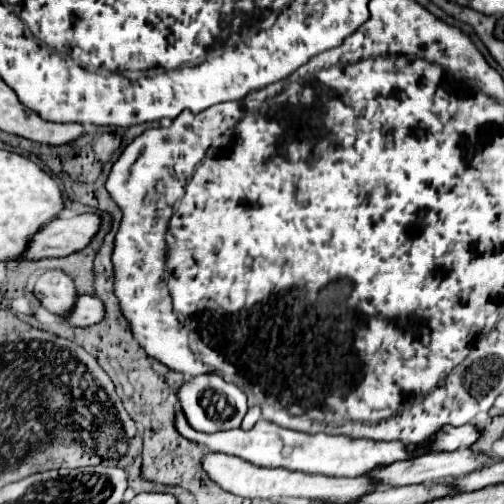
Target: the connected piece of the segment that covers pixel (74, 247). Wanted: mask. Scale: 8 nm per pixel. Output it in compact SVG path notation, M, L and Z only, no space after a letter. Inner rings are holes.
M97 214L57 216L29 238L23 260L69 256L89 244L99 230L99 222Z

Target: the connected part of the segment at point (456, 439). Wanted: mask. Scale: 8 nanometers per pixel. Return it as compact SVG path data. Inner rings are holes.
M443 426L433 434L429 442L429 452L453 452L459 448L469 448L479 438L479 430L475 426L459 426L449 428Z

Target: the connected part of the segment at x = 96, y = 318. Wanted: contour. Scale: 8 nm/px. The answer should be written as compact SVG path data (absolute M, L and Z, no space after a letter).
M77 296L73 308L63 318L71 326L91 326L95 322L101 322L103 318L103 302L95 296Z

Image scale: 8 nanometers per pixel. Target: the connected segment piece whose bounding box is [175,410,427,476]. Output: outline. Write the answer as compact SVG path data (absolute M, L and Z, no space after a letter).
M181 410L175 412L175 430L187 440L209 446L213 452L231 454L231 456L243 458L245 462L251 462L255 466L287 468L287 470L297 470L297 472L307 472L307 474L325 474L325 476L363 476L369 470L373 470L375 466L387 466L397 460L409 460L427 450L427 448L421 448L415 454L409 454L405 450L405 444L401 444L401 442L375 442L375 440L365 440L365 438L331 436L331 434L323 434L323 432L305 434L305 432L281 428L267 420L259 420L251 430L235 428L235 430L205 434L205 432L193 430Z

